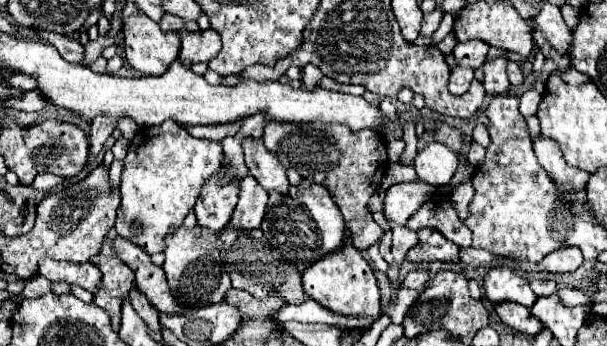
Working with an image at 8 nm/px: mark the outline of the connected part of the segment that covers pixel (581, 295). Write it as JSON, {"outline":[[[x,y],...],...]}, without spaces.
{"outline":[[[559,288],[557,294],[559,294],[561,304],[567,306],[567,308],[579,306],[579,304],[589,306],[589,302],[585,302],[585,292],[583,292],[583,290],[575,290],[575,288]]]}

